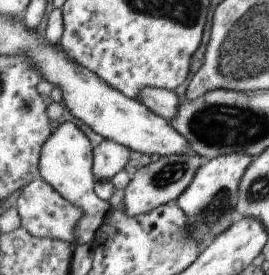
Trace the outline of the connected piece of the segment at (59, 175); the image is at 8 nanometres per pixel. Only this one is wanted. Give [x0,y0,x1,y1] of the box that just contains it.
[37,121,110,247]

